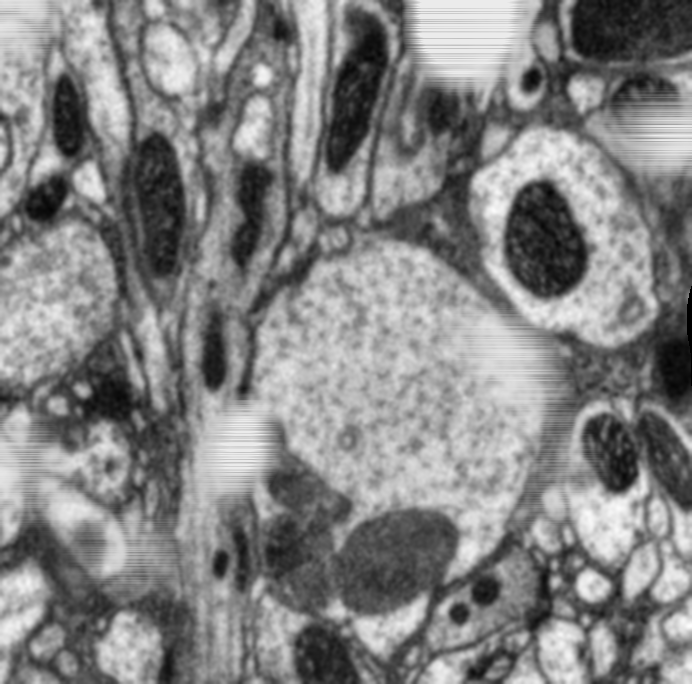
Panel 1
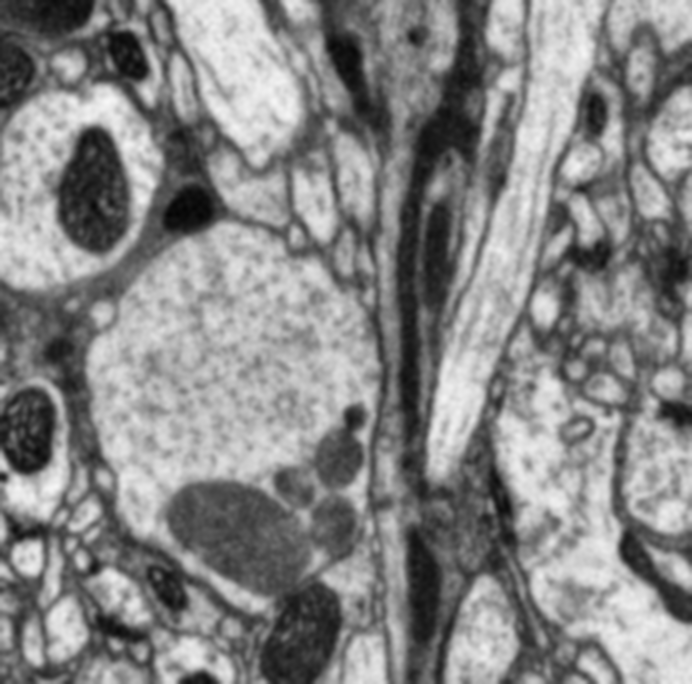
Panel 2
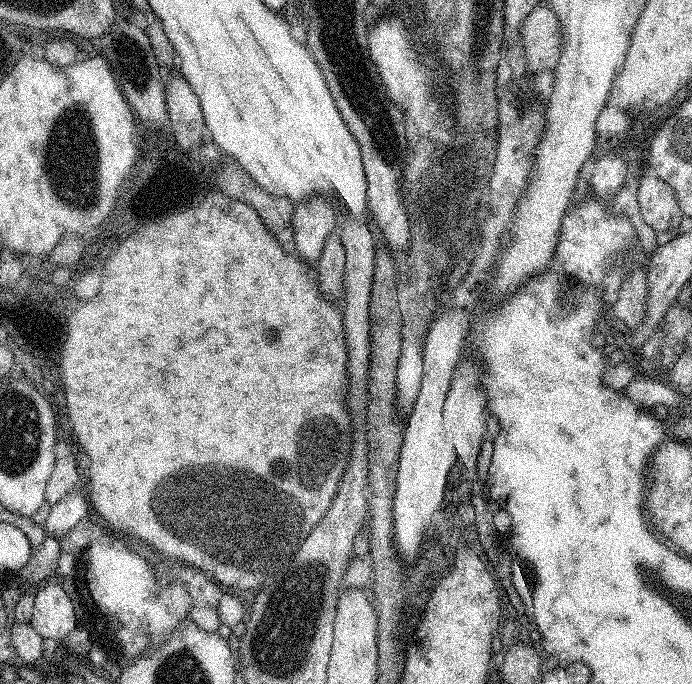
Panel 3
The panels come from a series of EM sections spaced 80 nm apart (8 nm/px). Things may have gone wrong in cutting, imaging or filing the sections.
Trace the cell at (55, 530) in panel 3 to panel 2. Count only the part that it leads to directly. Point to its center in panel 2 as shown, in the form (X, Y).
(90, 511)

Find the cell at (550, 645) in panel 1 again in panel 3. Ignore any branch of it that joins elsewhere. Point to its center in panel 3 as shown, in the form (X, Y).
(54, 616)

